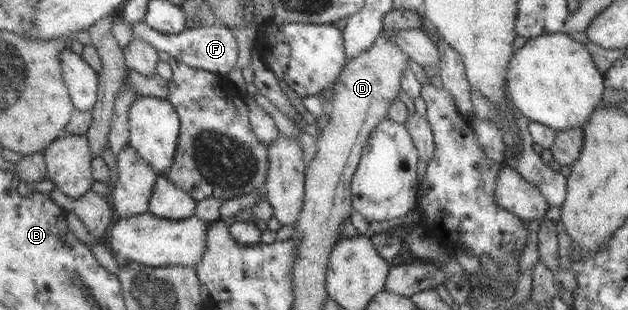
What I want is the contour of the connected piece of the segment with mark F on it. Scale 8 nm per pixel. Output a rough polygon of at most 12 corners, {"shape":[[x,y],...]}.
{"shape":[[145,20],[133,37],[197,69],[227,76],[239,59],[225,25],[163,33]]}

